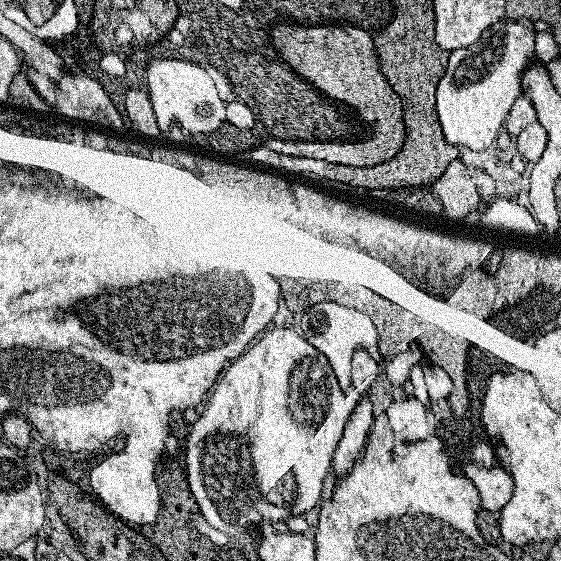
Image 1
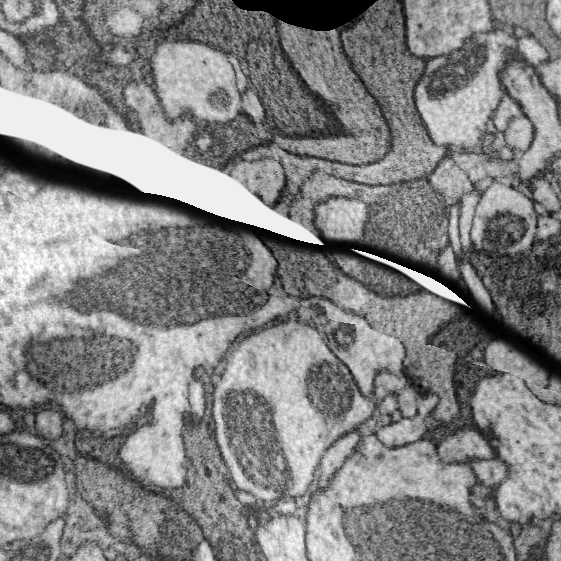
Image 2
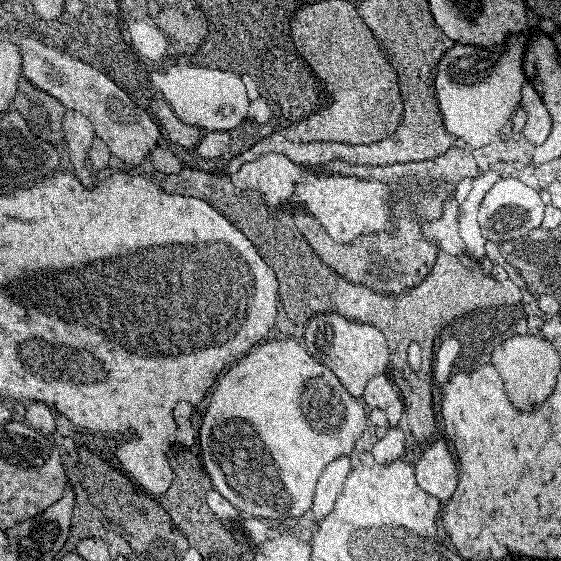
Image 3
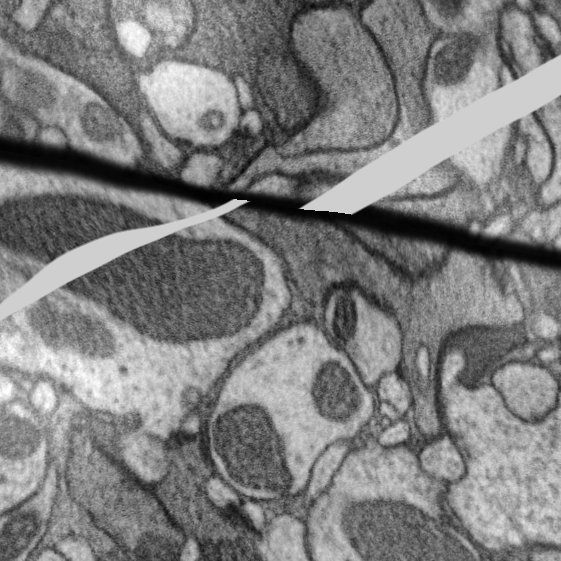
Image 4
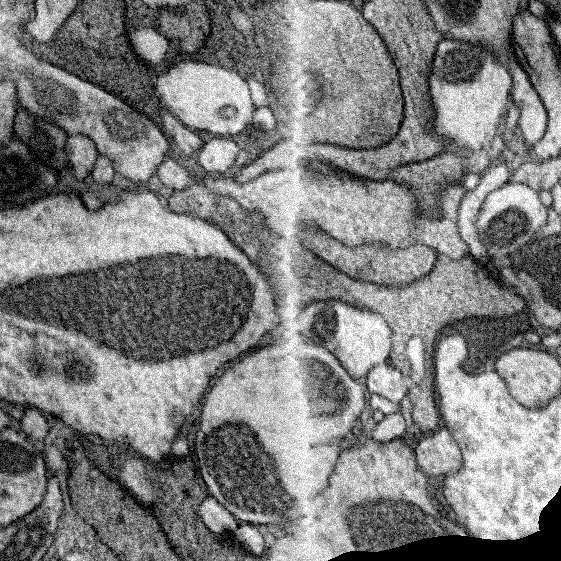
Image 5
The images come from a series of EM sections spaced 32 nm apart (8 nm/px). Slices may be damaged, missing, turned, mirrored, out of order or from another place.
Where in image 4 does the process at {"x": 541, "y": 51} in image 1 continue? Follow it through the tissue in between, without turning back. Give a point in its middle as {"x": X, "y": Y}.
{"x": 546, "y": 26}

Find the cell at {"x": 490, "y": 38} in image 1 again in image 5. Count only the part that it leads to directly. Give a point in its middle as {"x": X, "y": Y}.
{"x": 468, "y": 91}

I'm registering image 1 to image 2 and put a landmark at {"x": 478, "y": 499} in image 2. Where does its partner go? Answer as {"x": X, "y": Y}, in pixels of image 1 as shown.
{"x": 482, "y": 521}

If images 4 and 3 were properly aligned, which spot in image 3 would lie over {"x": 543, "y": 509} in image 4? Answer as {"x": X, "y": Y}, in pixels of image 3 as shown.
{"x": 525, "y": 523}

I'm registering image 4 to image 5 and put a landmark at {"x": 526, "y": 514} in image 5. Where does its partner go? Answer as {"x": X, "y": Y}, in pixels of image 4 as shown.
{"x": 530, "y": 521}

